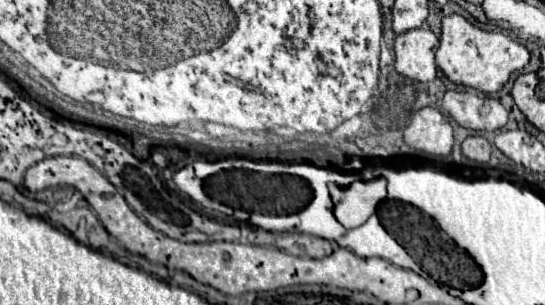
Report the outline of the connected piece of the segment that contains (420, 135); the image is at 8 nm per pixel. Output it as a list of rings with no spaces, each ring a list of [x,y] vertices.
[[[432,107],[414,113],[410,125],[404,129],[404,143],[428,155],[450,155],[454,137],[448,119]]]

